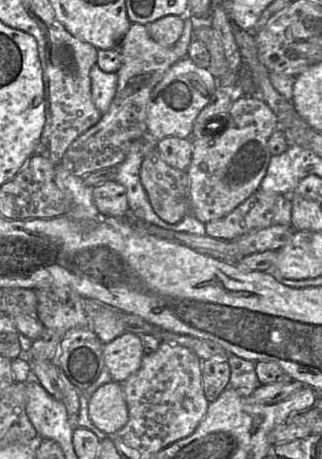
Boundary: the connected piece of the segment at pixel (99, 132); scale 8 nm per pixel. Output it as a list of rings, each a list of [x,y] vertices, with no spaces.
[[[132,23],[117,48],[122,65],[116,73],[117,91],[108,111],[97,124],[71,143],[59,163],[64,170],[80,178],[101,169],[117,167],[125,160],[132,143],[148,134],[146,119],[151,92],[169,68],[181,59],[173,47],[158,44],[147,28],[138,23]]]

